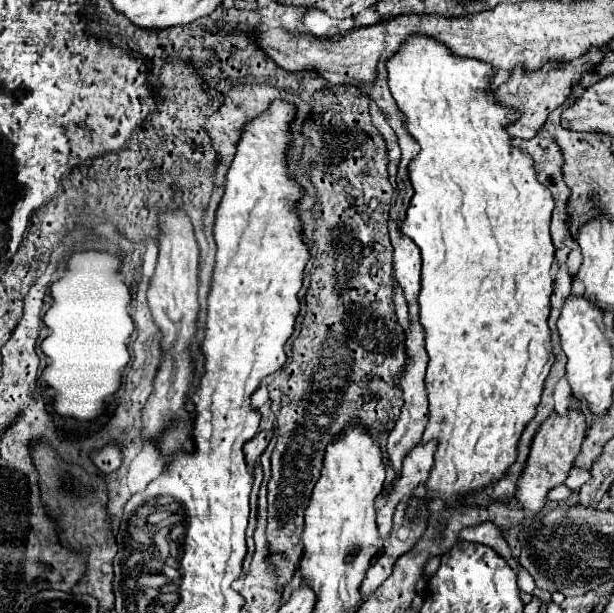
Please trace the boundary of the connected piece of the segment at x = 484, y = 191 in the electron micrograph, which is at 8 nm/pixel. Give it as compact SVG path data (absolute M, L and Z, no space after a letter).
M413 35L407 37L401 49L389 59L387 63L387 75L389 75L389 89L391 95L403 115L403 125L407 127L407 133L419 143L421 151L411 159L409 163L409 179L415 189L411 205L407 209L407 215L401 223L401 231L421 249L423 257L423 269L421 269L421 293L419 293L419 309L421 309L421 325L425 329L425 349L429 353L429 367L427 367L427 393L429 393L429 423L423 433L423 441L439 439L439 447L435 453L435 465L427 479L427 501L435 497L441 497L445 503L455 505L457 497L477 491L493 481L497 481L509 465L517 459L517 443L525 429L525 425L535 417L535 409L539 405L539 397L543 391L543 383L549 375L549 369L555 361L551 351L551 333L547 327L549 319L549 297L553 293L553 259L555 259L555 247L551 243L549 235L549 221L553 211L553 197L551 191L537 181L533 159L523 153L515 143L513 137L507 133L507 127L519 117L513 107L501 105L491 89L493 79L493 67L479 59L467 59L467 57L455 57L443 43L437 43L437 39L427 35Z

